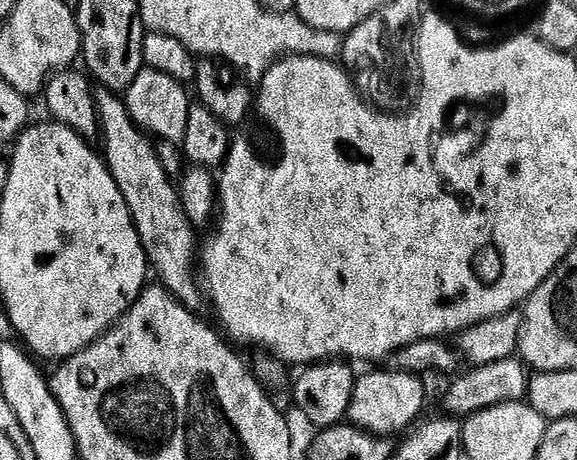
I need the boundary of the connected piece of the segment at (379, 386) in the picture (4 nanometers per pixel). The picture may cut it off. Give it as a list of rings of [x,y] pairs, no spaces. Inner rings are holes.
[[[381,369],[372,371],[369,375],[361,374],[357,378],[348,419],[363,431],[385,437],[396,437],[399,431],[407,432],[421,418],[419,415],[423,407],[426,407],[426,400],[420,376]]]

